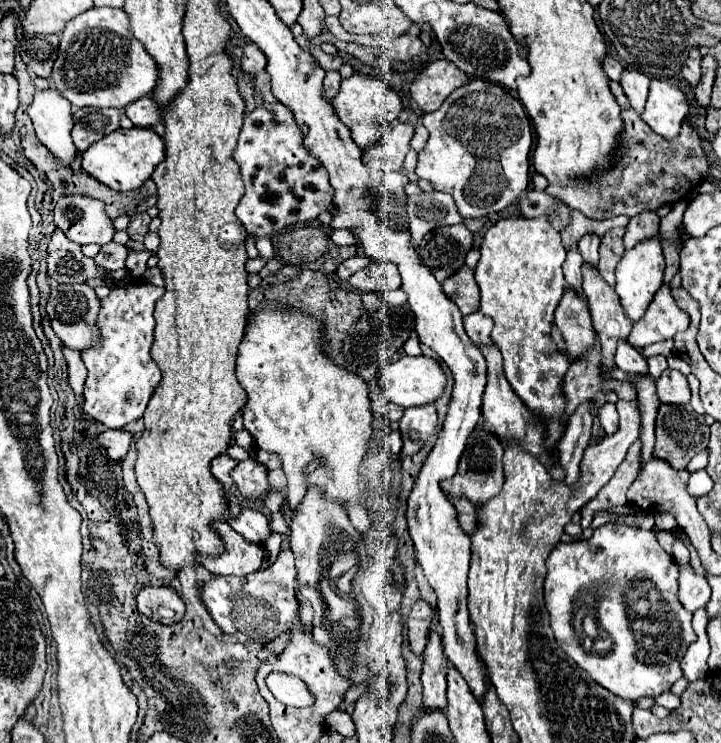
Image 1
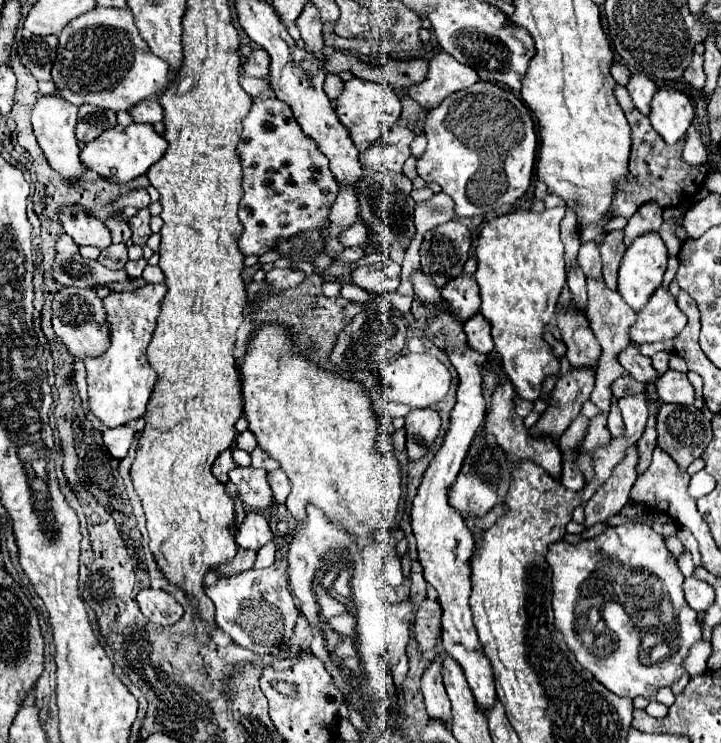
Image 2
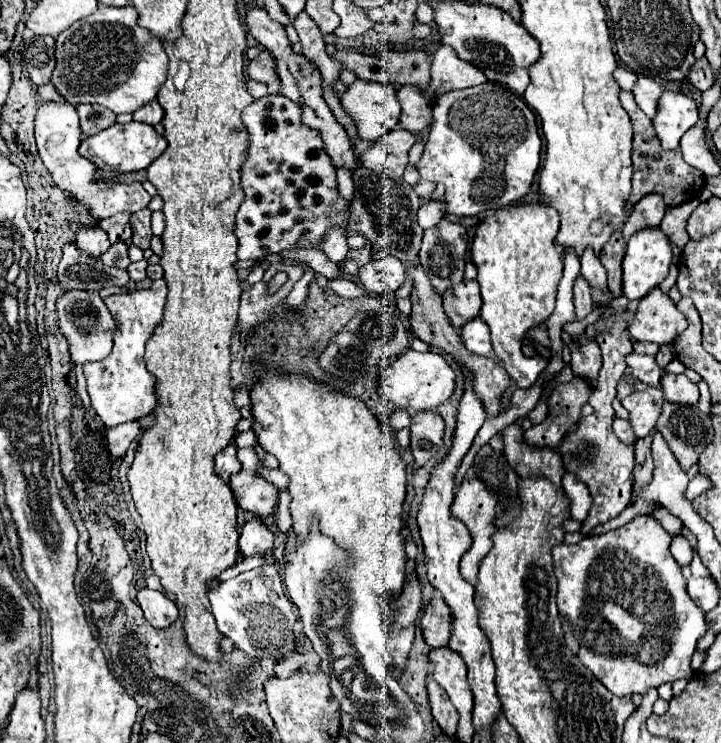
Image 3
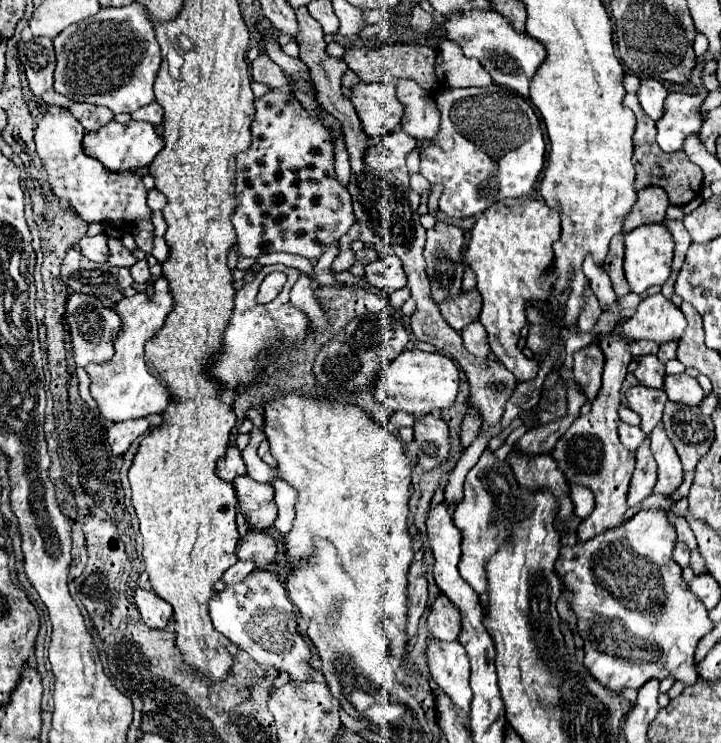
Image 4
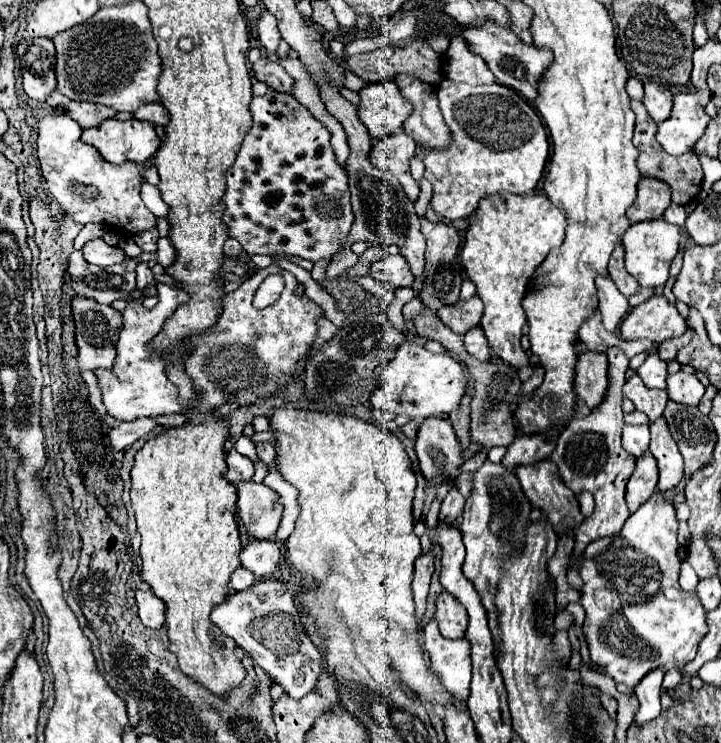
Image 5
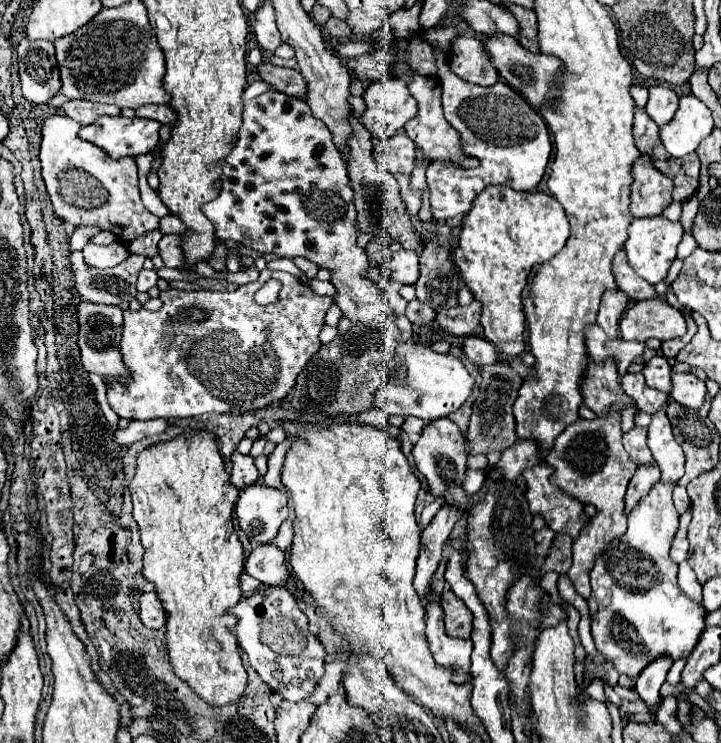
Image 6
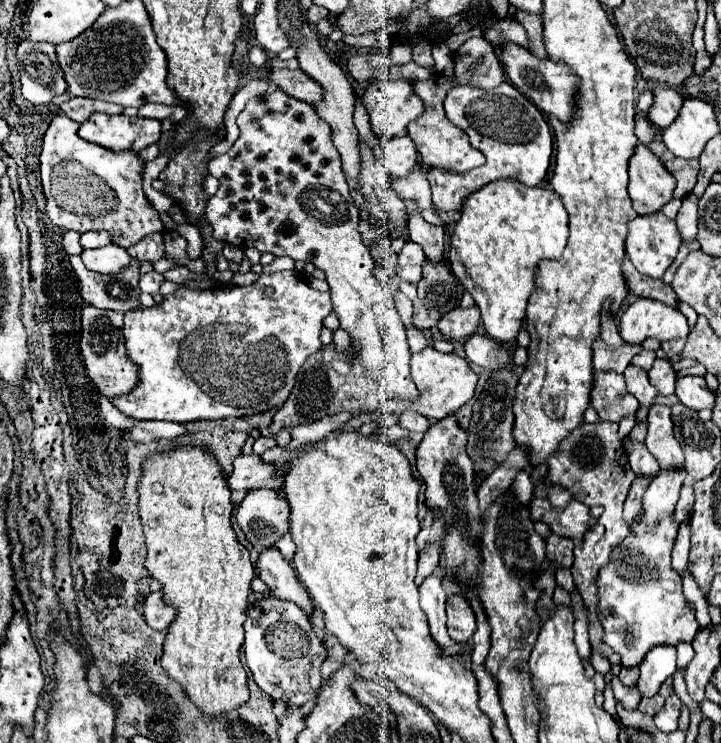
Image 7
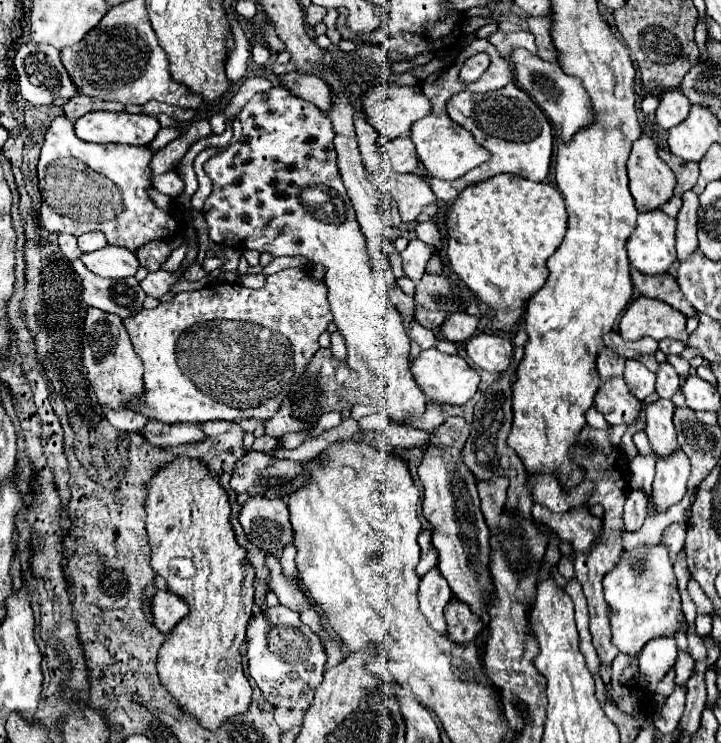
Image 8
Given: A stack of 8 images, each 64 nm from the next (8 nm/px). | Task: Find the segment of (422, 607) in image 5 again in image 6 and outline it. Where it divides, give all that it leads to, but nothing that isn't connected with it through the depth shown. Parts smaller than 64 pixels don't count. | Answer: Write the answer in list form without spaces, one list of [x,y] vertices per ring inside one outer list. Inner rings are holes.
[[[444,504],[438,514],[432,518],[430,526],[422,532],[422,550],[416,562],[416,576],[414,576],[414,588],[424,600],[424,594],[430,588],[430,580],[438,568],[438,562],[442,558],[442,546],[446,544],[454,522],[464,514],[462,506],[450,506]]]

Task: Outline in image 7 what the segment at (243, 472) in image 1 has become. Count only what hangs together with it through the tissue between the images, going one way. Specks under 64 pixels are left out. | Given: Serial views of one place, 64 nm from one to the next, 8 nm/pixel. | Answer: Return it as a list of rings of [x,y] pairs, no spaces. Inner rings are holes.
[[[256,488],[246,494],[236,510],[236,520],[248,542],[258,548],[272,548],[288,530],[290,506],[284,494],[270,488]]]

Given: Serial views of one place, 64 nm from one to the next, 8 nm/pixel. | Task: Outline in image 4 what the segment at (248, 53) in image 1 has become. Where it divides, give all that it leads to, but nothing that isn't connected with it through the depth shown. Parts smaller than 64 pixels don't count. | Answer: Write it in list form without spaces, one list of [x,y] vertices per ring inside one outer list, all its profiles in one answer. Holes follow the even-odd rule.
[[[260,54],[250,64],[250,76],[254,82],[262,82],[270,88],[280,88],[280,90],[284,90],[290,82],[288,76],[282,72],[282,68],[268,58],[268,54]]]

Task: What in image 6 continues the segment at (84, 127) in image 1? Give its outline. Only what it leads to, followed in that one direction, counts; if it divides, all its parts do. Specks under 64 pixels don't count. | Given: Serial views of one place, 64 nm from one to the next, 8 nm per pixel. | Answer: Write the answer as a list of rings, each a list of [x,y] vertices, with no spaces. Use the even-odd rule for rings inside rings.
[[[70,100],[62,106],[62,110],[66,112],[66,116],[74,118],[78,124],[88,126],[92,124],[98,116],[120,116],[120,108],[116,106],[106,106],[106,104],[92,104],[86,100]]]

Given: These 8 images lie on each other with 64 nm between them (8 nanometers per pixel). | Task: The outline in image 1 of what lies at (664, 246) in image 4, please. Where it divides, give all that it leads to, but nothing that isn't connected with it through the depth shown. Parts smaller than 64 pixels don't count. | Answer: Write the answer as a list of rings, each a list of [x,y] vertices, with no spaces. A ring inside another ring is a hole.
[[[658,238],[646,240],[644,244],[624,252],[620,264],[616,266],[616,286],[614,288],[616,288],[616,294],[620,296],[620,304],[624,308],[624,314],[628,316],[628,320],[638,322],[644,316],[656,290],[662,286],[664,268],[666,268],[666,262],[664,262],[664,254],[662,254],[662,246],[660,246]]]

